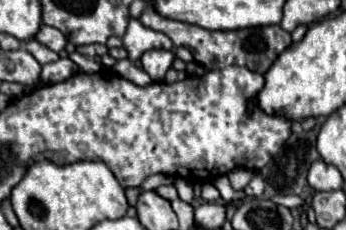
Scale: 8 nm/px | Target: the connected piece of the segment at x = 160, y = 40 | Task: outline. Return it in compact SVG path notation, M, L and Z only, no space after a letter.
M139 19L129 21L127 33L123 37L123 45L125 45L131 61L137 61L145 51L151 51L151 49L173 51L173 41L165 33L153 31L149 27L143 27L139 23Z

